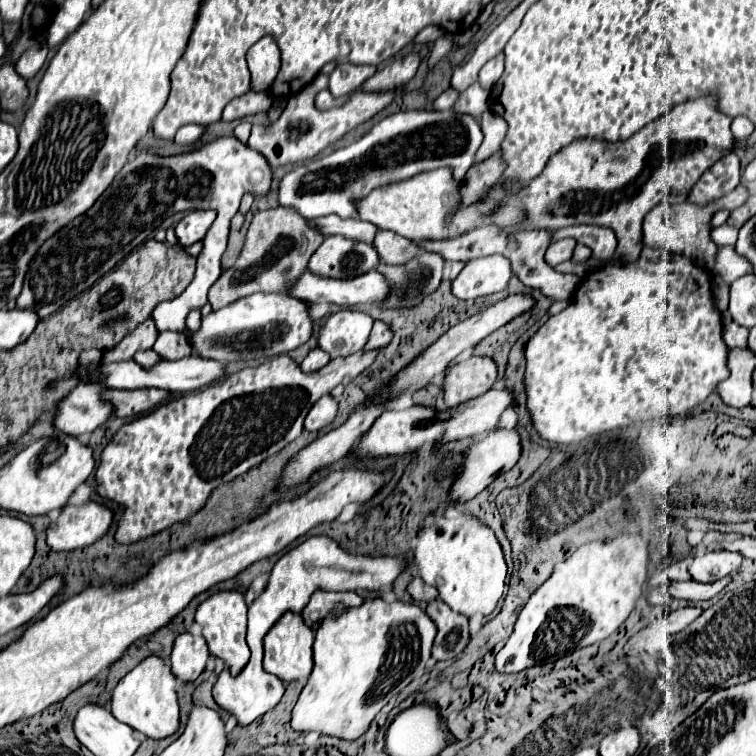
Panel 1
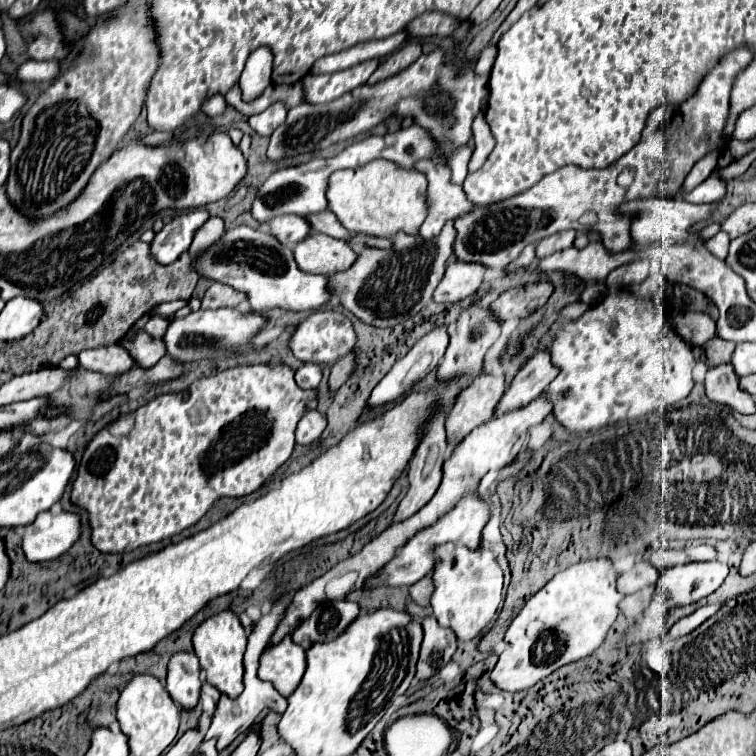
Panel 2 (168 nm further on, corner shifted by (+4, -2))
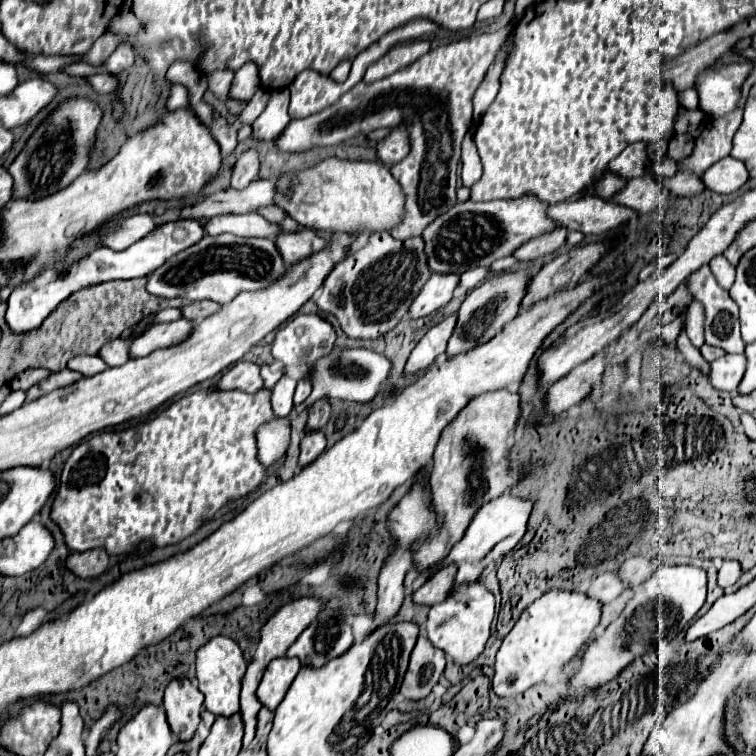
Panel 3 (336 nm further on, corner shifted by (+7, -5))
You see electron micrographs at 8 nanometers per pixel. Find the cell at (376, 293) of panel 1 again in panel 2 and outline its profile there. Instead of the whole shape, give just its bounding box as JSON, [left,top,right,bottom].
[192,225,332,311]

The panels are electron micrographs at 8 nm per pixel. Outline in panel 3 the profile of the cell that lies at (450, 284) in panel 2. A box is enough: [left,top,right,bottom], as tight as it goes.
[409,274,459,318]

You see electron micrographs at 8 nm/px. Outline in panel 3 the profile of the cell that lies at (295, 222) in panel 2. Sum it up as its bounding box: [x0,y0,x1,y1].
[205,214,283,238]

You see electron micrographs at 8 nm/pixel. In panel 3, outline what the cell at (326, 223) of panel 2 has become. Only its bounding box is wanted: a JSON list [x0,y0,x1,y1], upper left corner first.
[259,206,289,222]

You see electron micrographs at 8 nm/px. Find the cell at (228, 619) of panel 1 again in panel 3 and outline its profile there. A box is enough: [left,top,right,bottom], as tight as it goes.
[197,636,247,716]

